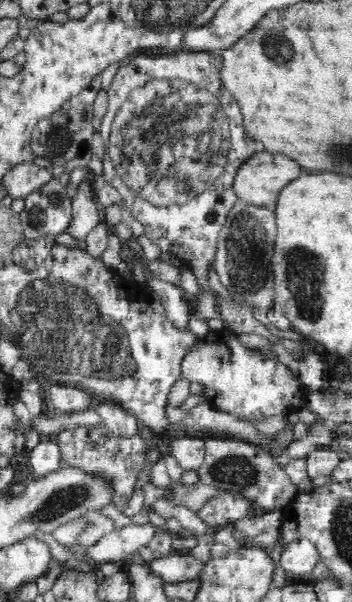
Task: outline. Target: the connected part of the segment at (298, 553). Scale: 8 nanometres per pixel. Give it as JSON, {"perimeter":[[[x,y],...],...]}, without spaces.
{"perimeter":[[[303,539],[284,546],[279,565],[284,568],[287,576],[301,576],[306,583],[310,583],[319,560],[318,548],[310,540]]]}

